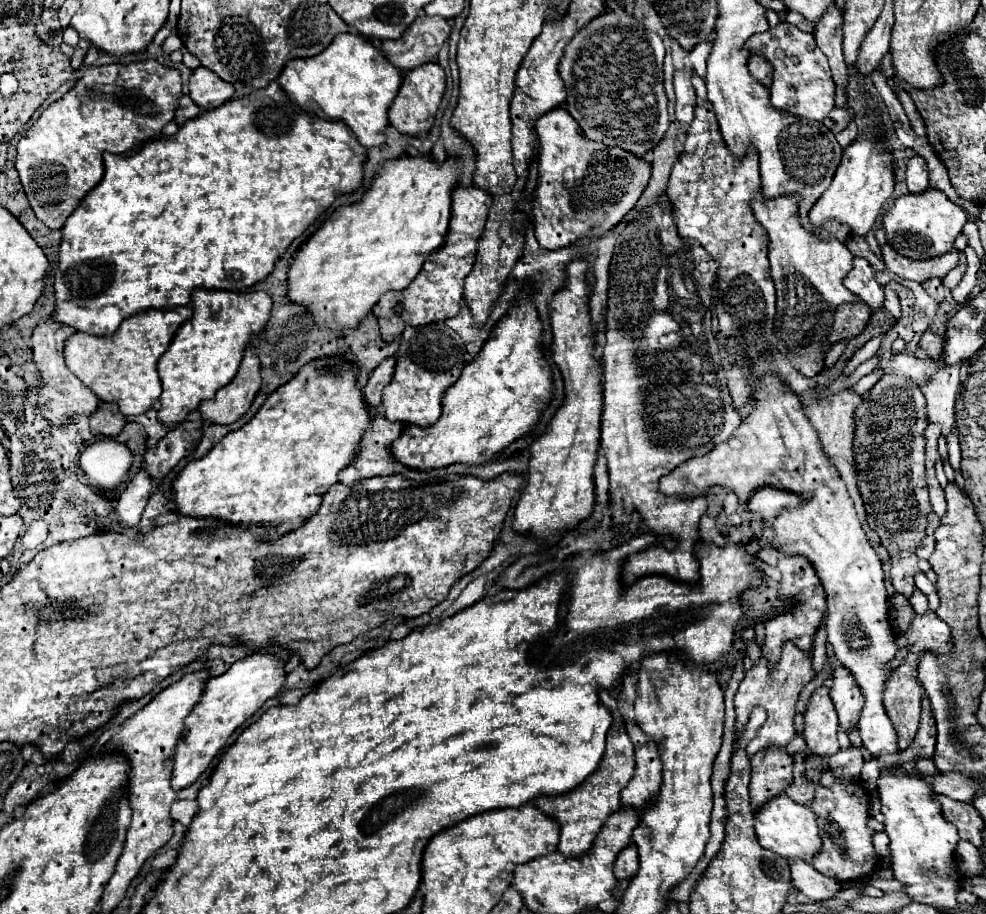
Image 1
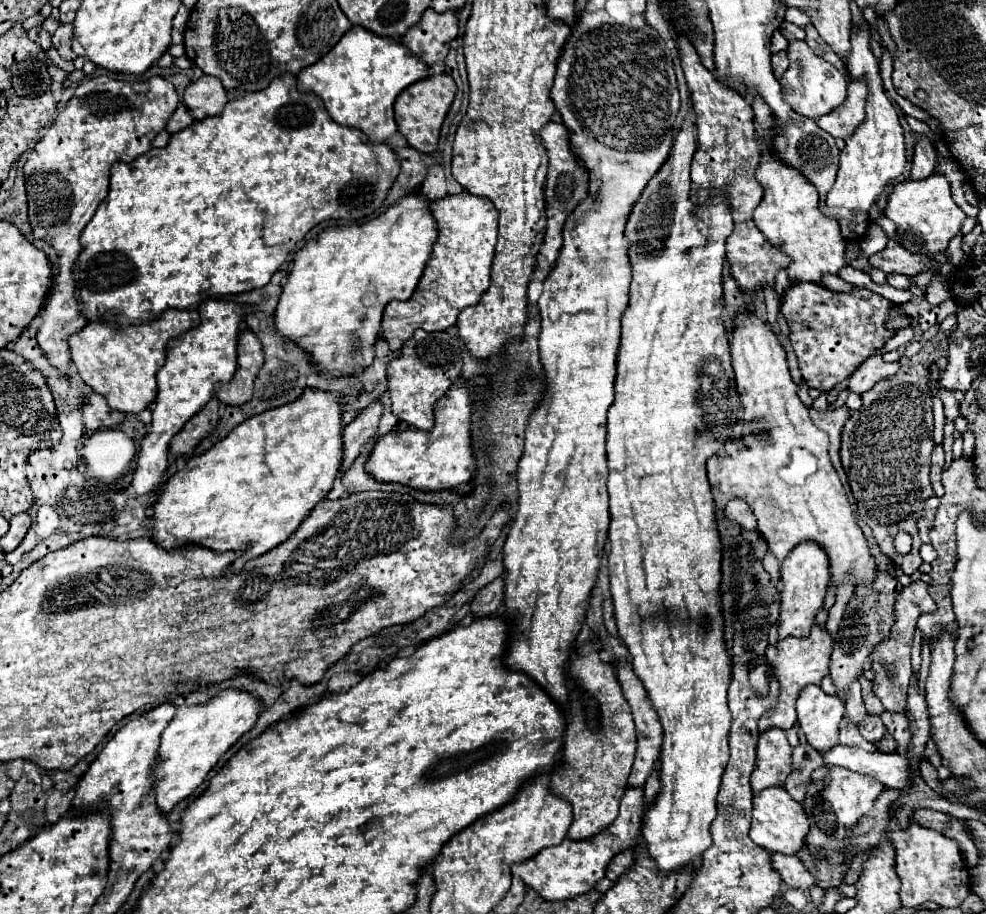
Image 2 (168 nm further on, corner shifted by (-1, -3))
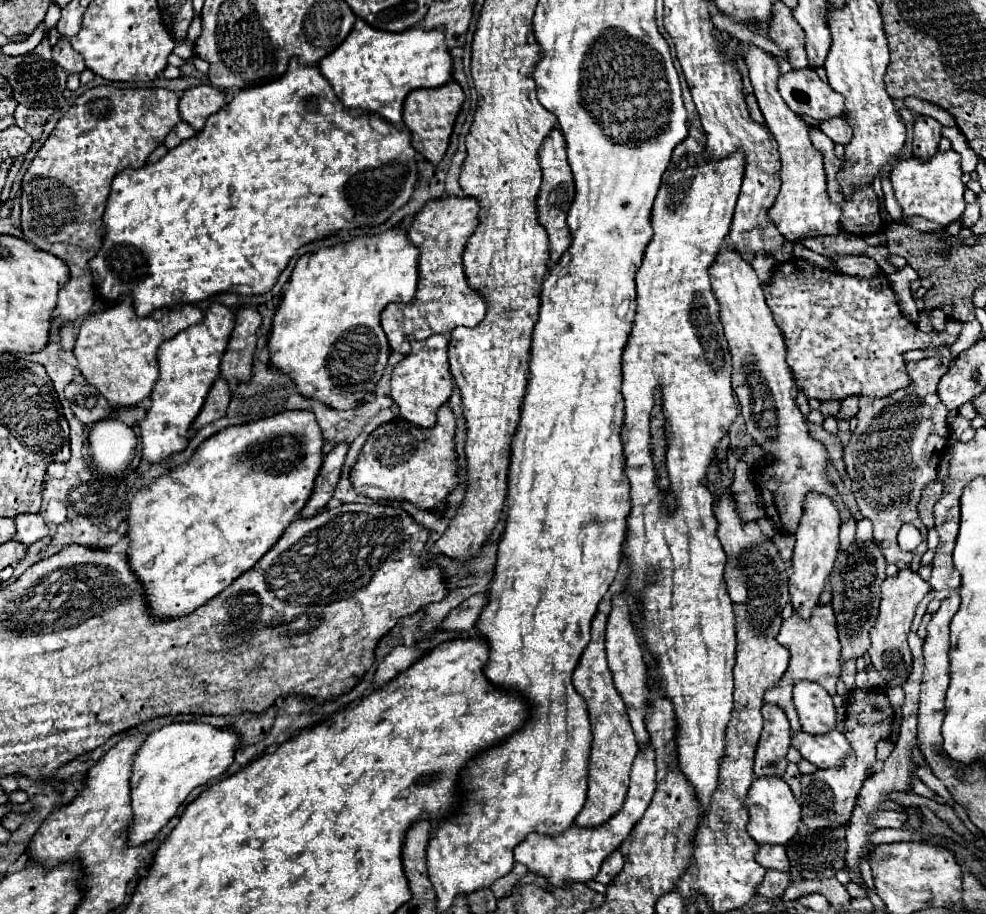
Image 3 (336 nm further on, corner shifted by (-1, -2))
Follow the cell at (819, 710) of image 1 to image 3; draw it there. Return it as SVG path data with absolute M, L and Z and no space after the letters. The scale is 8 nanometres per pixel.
M797 682L797 686L793 688L793 704L797 708L803 732L821 736L837 726L833 700L819 684Z

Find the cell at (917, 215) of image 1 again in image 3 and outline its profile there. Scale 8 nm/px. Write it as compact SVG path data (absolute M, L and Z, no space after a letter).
M953 150L937 152L927 162L921 162L913 156L907 160L899 160L897 166L891 170L891 184L895 200L903 210L903 216L907 218L921 216L927 222L935 222L941 226L953 224L965 212L965 200L963 200L965 186L961 182L961 174L963 172L959 166L959 154L955 154Z

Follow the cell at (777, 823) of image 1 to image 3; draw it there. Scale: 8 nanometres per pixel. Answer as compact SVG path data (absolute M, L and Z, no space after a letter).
M763 776L763 778L755 778L751 784L751 790L747 794L747 808L749 808L749 824L747 824L747 832L751 834L751 838L757 844L781 844L785 846L799 830L799 822L801 822L801 806L795 800L795 796L791 794L789 786L785 784L783 778L777 776Z

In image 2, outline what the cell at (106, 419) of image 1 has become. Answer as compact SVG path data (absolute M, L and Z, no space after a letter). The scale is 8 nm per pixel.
M97 393L85 395L83 399L79 399L79 403L83 405L83 409L81 409L83 425L85 425L89 431L109 429L109 427L119 425L119 423L125 419L125 413L113 411L113 409L107 405L107 401L105 401L101 395L97 395Z

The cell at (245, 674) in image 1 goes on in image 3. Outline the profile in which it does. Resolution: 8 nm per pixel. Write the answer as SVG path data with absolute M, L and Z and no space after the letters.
M173 722L151 732L145 746L137 752L131 774L131 806L133 828L129 840L133 844L153 840L159 830L177 814L179 806L193 788L221 776L235 760L241 736L229 728L213 728L201 722Z

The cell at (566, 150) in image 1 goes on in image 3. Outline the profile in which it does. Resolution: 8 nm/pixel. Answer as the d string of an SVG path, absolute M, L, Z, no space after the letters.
M553 128L549 136L545 138L541 150L539 150L539 164L543 170L543 184L537 196L537 210L539 210L539 222L547 230L549 236L549 250L551 250L551 262L559 262L561 254L569 248L571 232L565 224L567 210L575 198L575 184L573 184L573 174L567 164L567 144L559 128Z

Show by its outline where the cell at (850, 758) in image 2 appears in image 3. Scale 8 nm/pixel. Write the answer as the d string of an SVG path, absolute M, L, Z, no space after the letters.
M837 730L823 736L809 736L805 732L797 732L791 742L805 760L823 770L841 766L851 748L847 738Z

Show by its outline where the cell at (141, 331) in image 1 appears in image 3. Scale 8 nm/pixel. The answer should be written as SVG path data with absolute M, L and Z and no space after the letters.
M129 300L113 304L103 312L89 314L77 334L73 354L77 356L83 378L95 386L113 406L135 406L149 398L159 378L157 350L163 340L203 320L203 312L195 304L181 308L159 308L153 314L139 318Z

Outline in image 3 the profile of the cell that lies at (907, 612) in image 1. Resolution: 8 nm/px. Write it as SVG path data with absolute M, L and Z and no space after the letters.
M869 540L865 544L853 542L847 552L839 552L839 558L835 560L835 568L831 574L831 586L833 586L833 610L837 618L837 630L839 630L839 642L841 642L841 660L853 660L859 656L865 656L869 650L869 630L877 622L879 614L879 600L881 600L881 582L885 580L885 558L881 554L881 548Z

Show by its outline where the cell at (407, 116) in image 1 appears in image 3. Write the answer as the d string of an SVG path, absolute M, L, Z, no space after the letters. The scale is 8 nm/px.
M447 82L441 88L419 88L413 90L405 102L403 102L403 124L411 132L411 144L413 148L423 154L429 162L439 164L447 146L449 136L453 130L453 122L461 110L461 104L465 100L465 94L457 82Z

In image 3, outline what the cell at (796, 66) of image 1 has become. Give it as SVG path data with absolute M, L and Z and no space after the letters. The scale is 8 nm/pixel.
M809 66L781 74L779 94L795 114L807 114L819 122L845 112L845 98Z

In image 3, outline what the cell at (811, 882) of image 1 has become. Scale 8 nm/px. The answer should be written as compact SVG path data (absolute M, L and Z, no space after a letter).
M759 846L755 858L767 870L779 870L779 872L791 870L785 846Z

